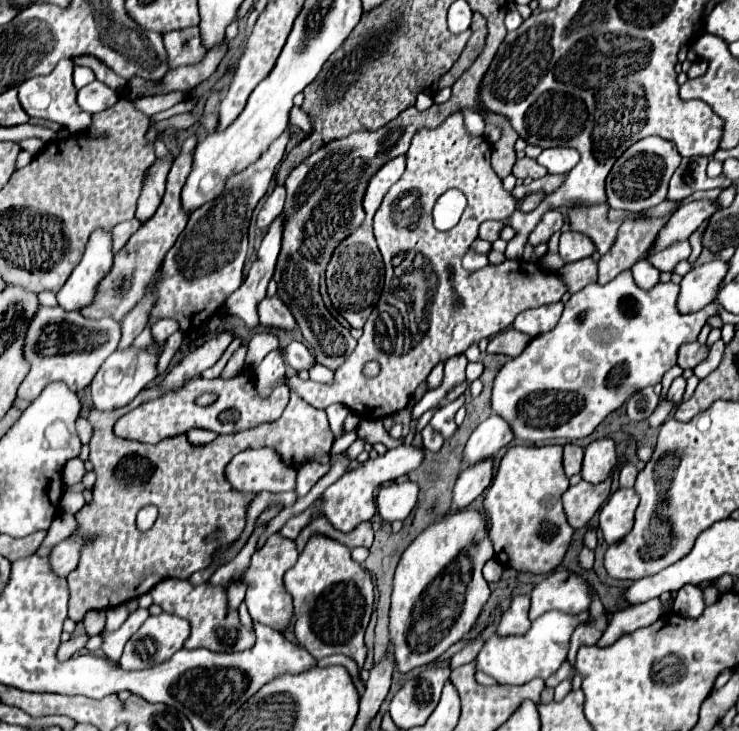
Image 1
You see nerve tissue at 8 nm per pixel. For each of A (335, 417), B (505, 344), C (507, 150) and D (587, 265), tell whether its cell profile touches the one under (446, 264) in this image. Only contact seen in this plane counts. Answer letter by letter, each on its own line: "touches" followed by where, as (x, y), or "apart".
A: touches (339, 403)
B: touches (501, 331)
C: touches (491, 166)
D: touches (562, 280)

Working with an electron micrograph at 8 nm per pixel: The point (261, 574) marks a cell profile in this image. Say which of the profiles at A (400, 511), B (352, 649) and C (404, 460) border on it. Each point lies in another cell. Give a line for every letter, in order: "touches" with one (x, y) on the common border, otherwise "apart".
A: apart
B: touches (285, 587)
C: touches (287, 538)

